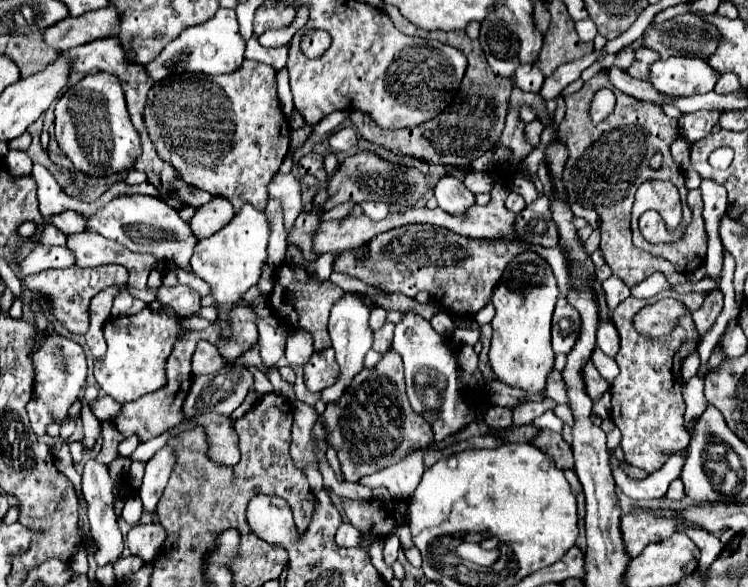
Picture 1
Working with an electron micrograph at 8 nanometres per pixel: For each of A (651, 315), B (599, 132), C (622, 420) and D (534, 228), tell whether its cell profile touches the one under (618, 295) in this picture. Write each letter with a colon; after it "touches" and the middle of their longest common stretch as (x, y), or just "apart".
A: apart
B: touches (621, 280)
C: touches (620, 302)
D: apart

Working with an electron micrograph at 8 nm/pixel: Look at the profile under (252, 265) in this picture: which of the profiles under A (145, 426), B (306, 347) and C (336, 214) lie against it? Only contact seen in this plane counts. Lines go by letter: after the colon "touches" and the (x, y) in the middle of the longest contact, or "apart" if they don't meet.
A: touches (218, 331)
B: apart
C: apart

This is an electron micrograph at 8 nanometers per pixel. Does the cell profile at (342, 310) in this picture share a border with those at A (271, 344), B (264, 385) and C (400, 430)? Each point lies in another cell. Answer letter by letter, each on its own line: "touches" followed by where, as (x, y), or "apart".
A: apart
B: apart
C: touches (345, 387)

